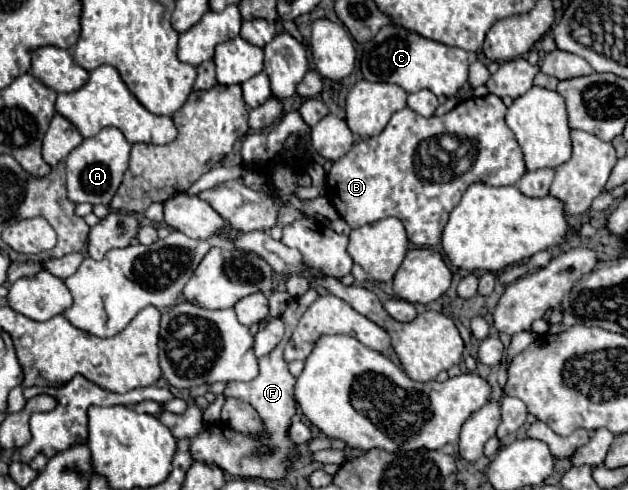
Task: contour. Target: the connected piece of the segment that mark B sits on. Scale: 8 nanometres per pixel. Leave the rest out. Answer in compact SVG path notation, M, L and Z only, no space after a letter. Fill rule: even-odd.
M496 95L486 97L472 97L468 101L458 103L452 111L448 111L442 117L422 117L416 115L410 107L404 107L396 111L386 125L386 129L378 137L368 137L358 143L338 161L332 163L328 175L326 175L326 197L336 207L340 217L352 227L364 227L374 221L380 221L384 217L398 217L408 233L408 239L418 245L438 245L442 231L448 223L448 217L452 209L460 203L464 191L470 183L486 183L492 187L504 187L504 185L516 185L516 181L526 173L522 151L512 135L512 131L504 123L506 105ZM440 135L454 135L458 143L464 147L464 157L452 159L452 169L434 169L434 137Z

